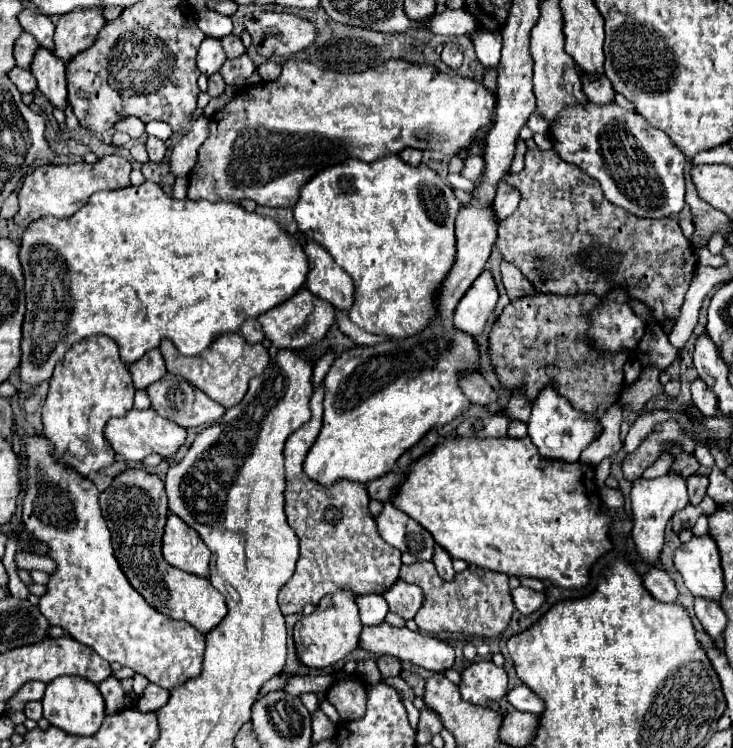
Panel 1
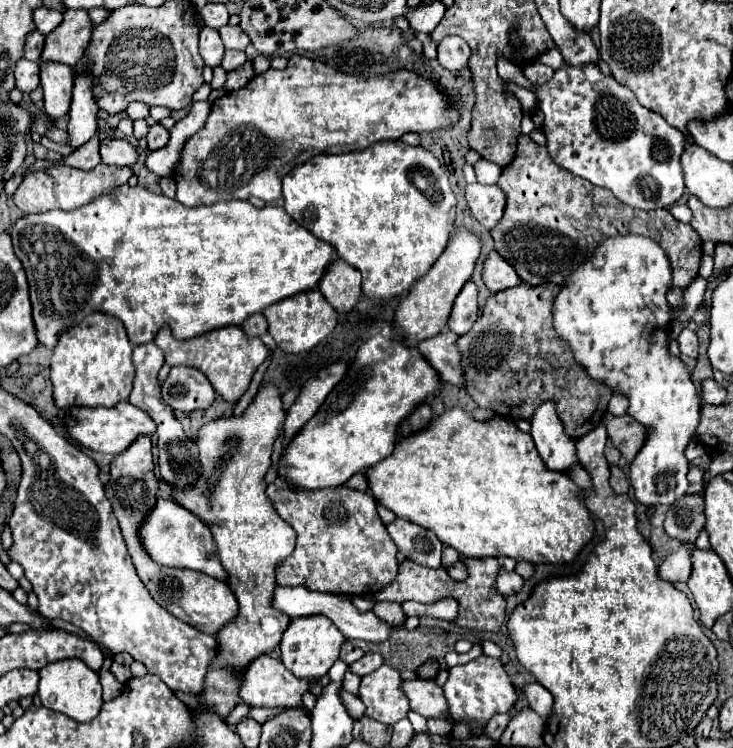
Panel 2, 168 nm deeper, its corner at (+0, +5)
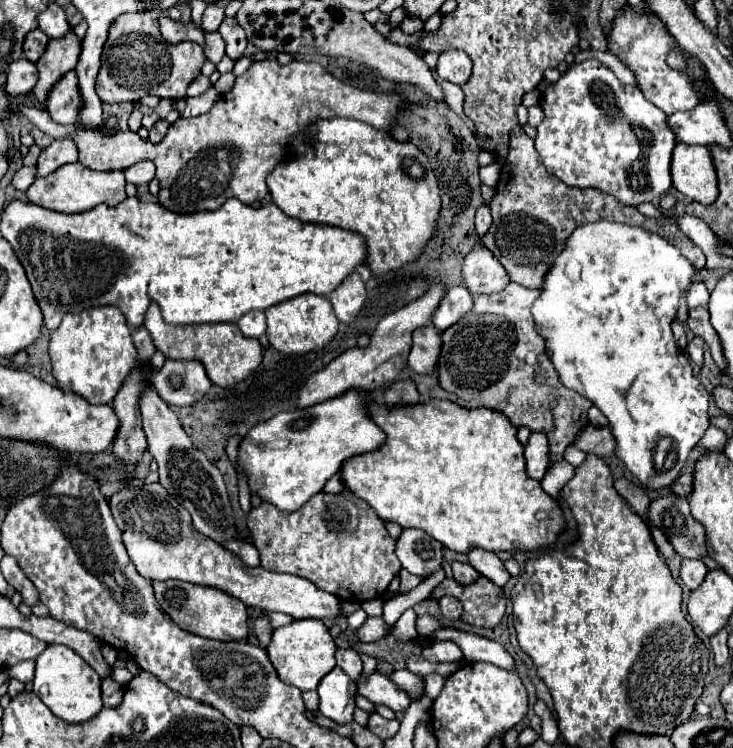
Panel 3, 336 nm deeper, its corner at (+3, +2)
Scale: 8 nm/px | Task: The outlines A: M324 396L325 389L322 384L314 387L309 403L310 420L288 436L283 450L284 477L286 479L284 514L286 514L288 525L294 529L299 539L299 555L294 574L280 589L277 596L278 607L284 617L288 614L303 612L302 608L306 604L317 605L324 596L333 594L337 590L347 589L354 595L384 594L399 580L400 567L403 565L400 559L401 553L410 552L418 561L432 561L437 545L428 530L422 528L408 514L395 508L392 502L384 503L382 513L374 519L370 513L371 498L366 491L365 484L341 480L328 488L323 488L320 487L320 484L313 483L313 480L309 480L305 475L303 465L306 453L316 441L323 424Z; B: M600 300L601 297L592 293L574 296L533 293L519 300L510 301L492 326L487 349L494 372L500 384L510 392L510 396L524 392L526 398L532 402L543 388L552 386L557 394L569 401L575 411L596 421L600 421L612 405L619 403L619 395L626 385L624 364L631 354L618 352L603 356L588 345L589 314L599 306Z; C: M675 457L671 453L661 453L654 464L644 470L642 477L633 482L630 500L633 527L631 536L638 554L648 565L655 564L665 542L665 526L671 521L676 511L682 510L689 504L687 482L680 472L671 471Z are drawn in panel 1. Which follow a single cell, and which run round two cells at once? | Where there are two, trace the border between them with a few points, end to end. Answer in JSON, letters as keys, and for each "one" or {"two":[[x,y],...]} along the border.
{"A":{"two":[[376,519],[376,528],[379,535],[401,552]]},"B":"one","C":{"two":[[670,470],[657,477],[648,479],[642,477]]}}

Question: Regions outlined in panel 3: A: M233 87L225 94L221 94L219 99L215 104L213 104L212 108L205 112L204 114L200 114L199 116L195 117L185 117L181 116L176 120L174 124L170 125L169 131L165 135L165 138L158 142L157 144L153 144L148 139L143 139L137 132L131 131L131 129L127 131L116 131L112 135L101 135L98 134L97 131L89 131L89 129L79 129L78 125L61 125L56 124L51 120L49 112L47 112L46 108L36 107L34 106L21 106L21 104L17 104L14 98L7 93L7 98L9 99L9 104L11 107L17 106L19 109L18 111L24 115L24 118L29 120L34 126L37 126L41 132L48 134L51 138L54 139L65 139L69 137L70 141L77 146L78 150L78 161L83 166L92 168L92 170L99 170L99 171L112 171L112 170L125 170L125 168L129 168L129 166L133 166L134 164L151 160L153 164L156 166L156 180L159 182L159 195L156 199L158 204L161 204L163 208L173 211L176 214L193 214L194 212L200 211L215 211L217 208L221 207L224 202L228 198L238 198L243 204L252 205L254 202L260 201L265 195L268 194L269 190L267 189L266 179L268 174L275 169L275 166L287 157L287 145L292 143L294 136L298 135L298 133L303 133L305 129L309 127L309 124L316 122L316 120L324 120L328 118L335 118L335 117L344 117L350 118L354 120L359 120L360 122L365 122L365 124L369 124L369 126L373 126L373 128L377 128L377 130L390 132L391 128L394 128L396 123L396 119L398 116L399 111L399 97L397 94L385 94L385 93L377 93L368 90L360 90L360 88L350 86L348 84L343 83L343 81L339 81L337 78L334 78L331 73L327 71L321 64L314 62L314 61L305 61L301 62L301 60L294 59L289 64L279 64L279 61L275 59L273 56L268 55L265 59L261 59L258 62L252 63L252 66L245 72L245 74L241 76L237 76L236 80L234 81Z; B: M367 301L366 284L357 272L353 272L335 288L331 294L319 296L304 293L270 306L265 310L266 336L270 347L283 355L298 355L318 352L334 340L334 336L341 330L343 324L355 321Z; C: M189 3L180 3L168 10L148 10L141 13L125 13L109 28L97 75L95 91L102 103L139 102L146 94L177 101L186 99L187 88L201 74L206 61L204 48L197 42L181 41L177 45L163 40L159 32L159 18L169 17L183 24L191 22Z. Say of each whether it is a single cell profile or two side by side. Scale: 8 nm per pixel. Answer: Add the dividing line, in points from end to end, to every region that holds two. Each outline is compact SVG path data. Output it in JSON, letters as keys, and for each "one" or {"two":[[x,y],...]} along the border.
{"A":"one","B":{"two":[[328,297],[334,315],[341,325]]},"C":"one"}

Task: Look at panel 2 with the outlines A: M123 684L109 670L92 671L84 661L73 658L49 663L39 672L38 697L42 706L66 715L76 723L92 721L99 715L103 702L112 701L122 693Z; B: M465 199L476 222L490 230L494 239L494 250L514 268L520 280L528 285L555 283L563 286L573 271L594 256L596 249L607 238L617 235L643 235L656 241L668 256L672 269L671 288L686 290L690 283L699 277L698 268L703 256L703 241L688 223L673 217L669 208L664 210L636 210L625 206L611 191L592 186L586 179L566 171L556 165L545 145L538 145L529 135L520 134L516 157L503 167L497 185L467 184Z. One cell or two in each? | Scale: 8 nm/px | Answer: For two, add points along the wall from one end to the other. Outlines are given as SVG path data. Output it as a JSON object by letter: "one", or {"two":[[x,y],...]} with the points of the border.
{"A":{"two":[[99,672],[98,680],[102,687],[103,701]]},"B":{"two":[[497,186],[505,192],[506,202],[501,218],[491,230]]}}

